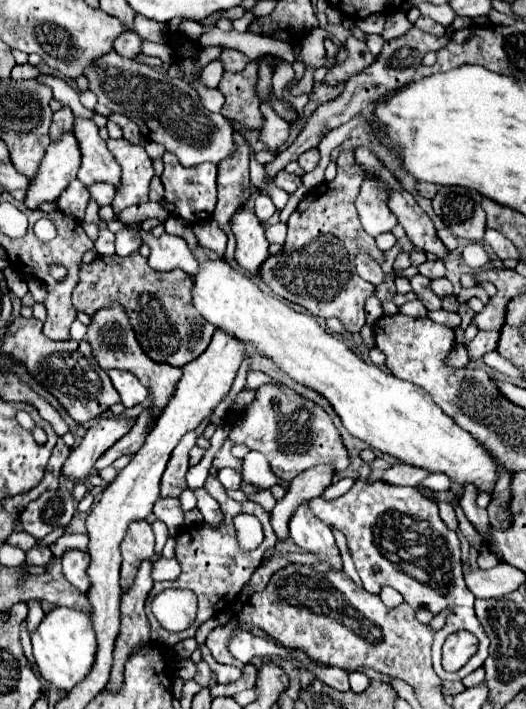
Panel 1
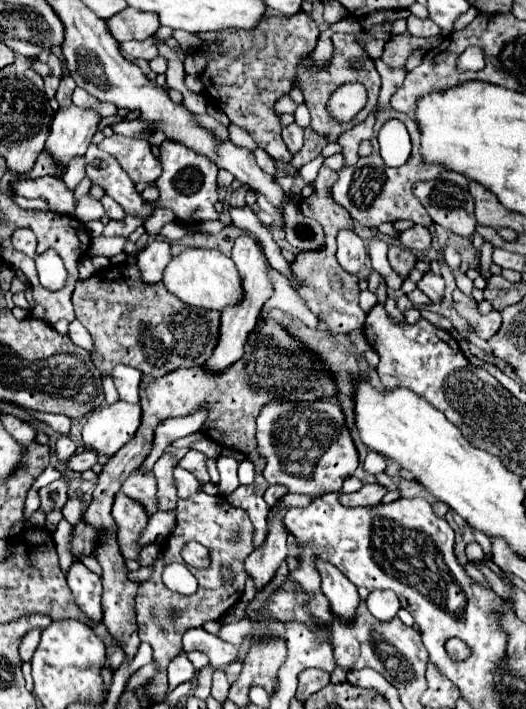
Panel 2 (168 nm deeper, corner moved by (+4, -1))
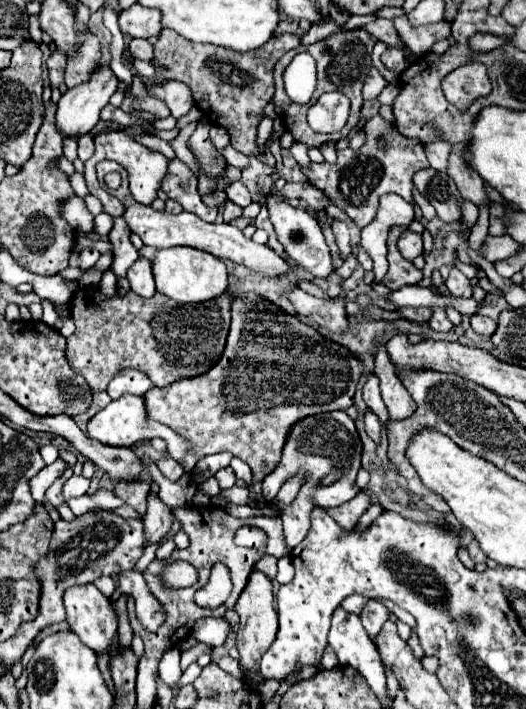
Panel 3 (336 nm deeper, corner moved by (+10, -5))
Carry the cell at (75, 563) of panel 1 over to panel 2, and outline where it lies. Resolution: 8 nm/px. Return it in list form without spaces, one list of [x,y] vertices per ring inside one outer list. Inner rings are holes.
[[[74,562],[68,576],[68,586],[74,594],[76,606],[82,610],[82,614],[92,622],[102,622],[102,582],[100,576],[90,572],[82,562]]]

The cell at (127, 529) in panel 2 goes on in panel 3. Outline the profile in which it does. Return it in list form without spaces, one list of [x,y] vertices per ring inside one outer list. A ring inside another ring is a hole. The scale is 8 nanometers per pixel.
[[[134,482],[134,484],[116,484],[114,486],[114,494],[118,498],[122,498],[128,506],[132,506],[140,516],[144,516],[146,512],[146,492],[150,490],[148,482]]]

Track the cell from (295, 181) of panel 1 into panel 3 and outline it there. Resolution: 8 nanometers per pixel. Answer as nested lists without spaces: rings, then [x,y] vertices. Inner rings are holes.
[[[228,146],[228,148],[222,152],[222,156],[226,156],[226,162],[228,162],[228,164],[232,164],[232,166],[236,166],[236,168],[240,168],[240,170],[244,170],[244,168],[250,166],[250,158],[248,158],[246,154],[234,150],[232,146]]]

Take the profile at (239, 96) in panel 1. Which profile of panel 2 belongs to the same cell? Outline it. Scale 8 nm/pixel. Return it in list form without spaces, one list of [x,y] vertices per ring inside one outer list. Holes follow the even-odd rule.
[[[298,12],[290,18],[264,18],[258,28],[240,32],[240,30],[222,30],[218,34],[206,34],[206,50],[210,44],[220,40],[218,54],[212,56],[200,74],[204,88],[208,88],[208,100],[230,118],[232,124],[242,126],[262,146],[274,160],[290,162],[292,154],[286,150],[281,137],[280,116],[274,114],[274,102],[292,90],[296,68],[300,58],[314,50],[318,42],[316,22]]]

